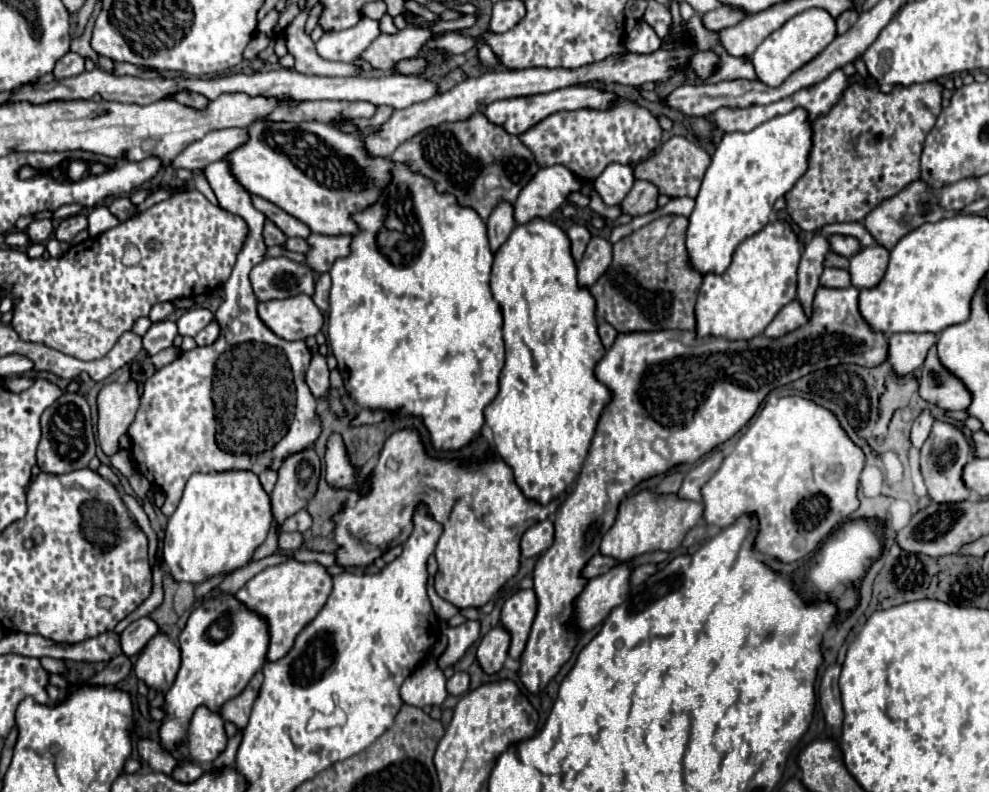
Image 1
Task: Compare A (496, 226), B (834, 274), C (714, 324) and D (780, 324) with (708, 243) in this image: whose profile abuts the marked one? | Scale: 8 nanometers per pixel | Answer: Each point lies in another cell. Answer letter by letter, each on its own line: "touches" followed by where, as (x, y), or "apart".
A: apart
B: apart
C: touches (735, 250)
D: apart

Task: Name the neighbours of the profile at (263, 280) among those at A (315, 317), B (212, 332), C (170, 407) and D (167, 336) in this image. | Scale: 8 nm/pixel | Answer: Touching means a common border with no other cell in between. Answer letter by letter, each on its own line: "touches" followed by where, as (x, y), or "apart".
A: touches (287, 297)
B: apart
C: touches (249, 278)
D: apart

